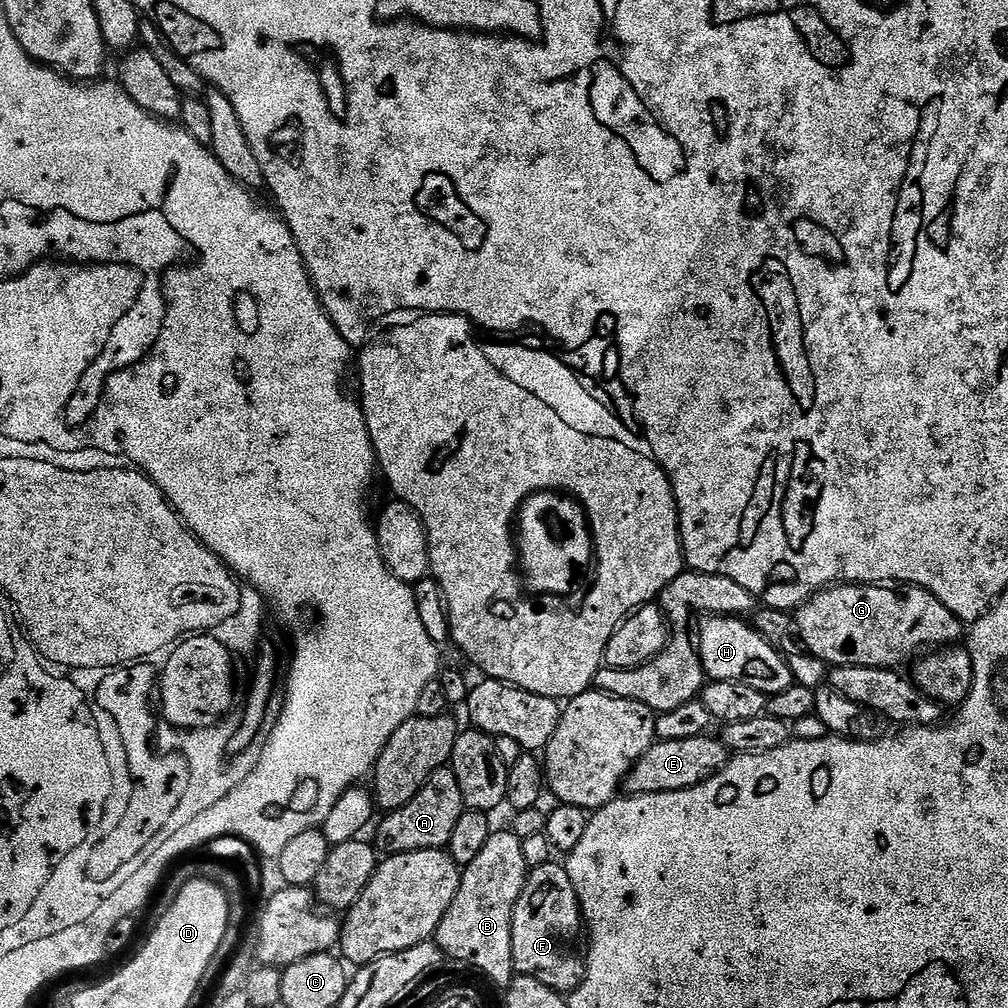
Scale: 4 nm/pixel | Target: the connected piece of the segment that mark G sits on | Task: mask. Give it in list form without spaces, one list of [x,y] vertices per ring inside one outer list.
[[[837,584],[813,592],[805,604],[795,609],[795,631],[812,655],[829,666],[862,666],[863,668],[899,669],[903,660],[911,661],[925,650],[955,645],[965,635],[965,625],[934,594],[915,586],[884,584]]]

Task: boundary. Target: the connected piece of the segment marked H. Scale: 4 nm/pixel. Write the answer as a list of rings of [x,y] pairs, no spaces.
[[[712,614],[703,620],[700,632],[698,628],[698,647],[704,673],[709,679],[744,681],[767,696],[781,693],[794,683],[788,661],[766,636],[740,621],[743,619]]]

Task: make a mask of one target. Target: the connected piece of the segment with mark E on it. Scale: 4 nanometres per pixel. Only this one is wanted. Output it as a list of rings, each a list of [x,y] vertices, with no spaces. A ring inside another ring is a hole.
[[[712,734],[698,738],[682,738],[680,742],[657,740],[637,764],[632,765],[622,785],[625,793],[634,796],[658,794],[659,792],[677,792],[693,788],[694,785],[708,780],[719,772],[730,759],[730,753],[719,739]]]

